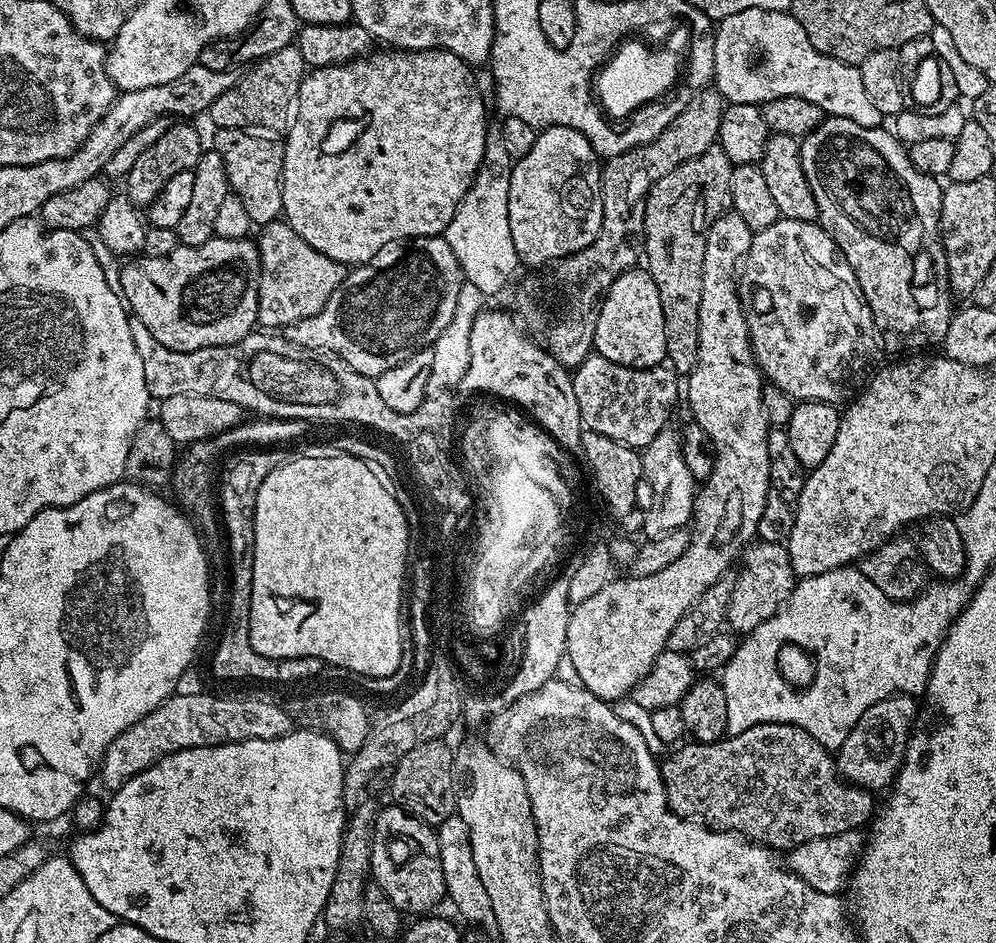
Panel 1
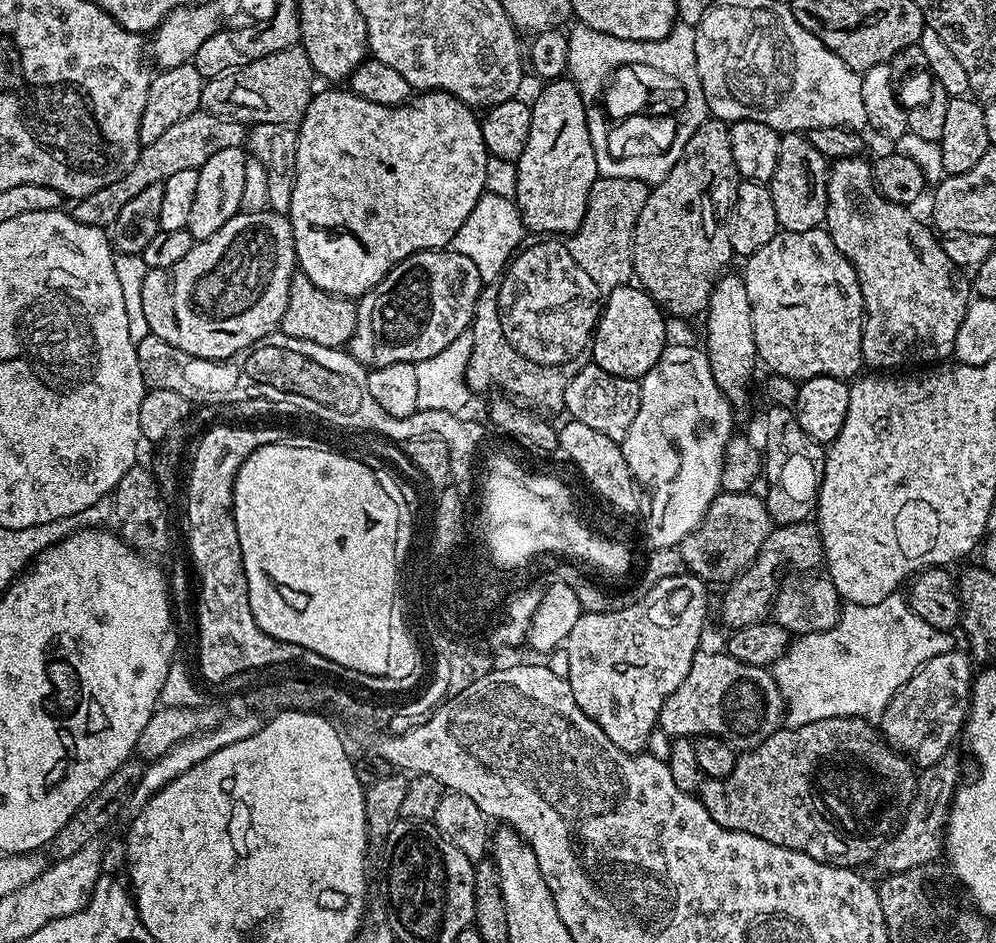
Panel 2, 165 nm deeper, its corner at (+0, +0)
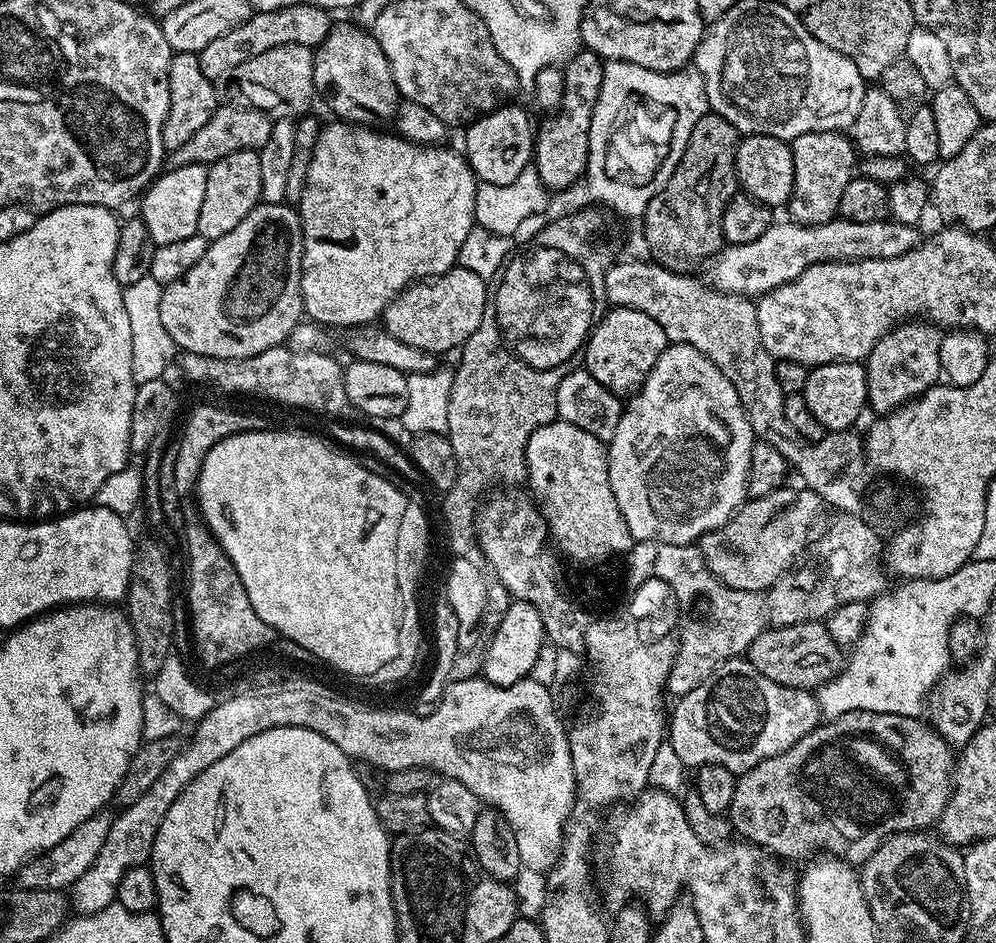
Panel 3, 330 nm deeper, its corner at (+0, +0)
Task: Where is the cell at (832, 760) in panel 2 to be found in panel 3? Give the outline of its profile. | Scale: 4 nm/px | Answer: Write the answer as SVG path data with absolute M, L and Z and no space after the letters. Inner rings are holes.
M854 710L829 719L827 722L817 724L814 730L810 730L810 734L806 734L806 738L794 742L794 746L790 746L790 750L786 750L782 754L774 754L774 758L766 758L762 762L758 762L758 766L754 766L749 772L739 773L736 789L734 790L734 802L730 802L726 816L727 819L731 820L737 837L743 838L761 849L767 850L769 848L772 851L769 853L773 857L783 858L788 861L796 860L799 856L809 855L808 857L811 857L813 854L824 853L837 860L844 860L853 866L863 866L875 854L878 846L882 846L882 842L888 837L894 836L898 832L928 830L939 821L942 810L948 804L948 797L952 794L953 768L953 745L947 744L936 733L936 729L932 727L931 723L915 716L886 714L885 712L871 712L870 710Z

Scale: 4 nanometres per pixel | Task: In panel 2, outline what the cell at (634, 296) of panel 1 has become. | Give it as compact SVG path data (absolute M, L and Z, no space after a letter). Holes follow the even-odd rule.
M626 283L607 293L590 341L591 363L611 376L639 381L654 366L654 362L658 362L666 347L664 320L666 316L660 305L639 286Z

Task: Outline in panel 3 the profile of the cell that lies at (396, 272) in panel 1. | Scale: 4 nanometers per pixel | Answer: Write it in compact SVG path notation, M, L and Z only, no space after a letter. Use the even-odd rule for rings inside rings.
M459 266L440 276L408 285L386 307L382 317L384 331L406 342L406 346L418 346L433 354L459 349L478 330L482 318L490 308L490 288L478 274Z

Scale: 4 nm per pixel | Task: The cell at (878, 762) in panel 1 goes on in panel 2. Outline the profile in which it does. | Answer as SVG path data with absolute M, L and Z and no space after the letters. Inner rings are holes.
M949 650L930 658L920 665L919 670L908 679L890 698L886 710L878 718L878 731L884 737L884 741L897 752L903 752L905 756L914 758L917 769L923 770L941 763L948 752L948 747L961 735L964 719L968 717L968 698L972 694L972 681L974 679L974 664L969 653Z

